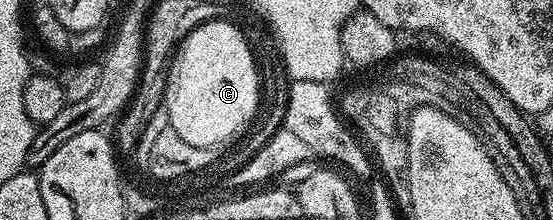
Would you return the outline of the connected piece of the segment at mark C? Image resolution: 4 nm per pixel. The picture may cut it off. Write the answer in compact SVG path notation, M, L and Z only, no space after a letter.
M225 18L217 20L210 20L206 24L201 24L196 30L192 30L192 34L188 34L179 46L178 51L174 53L170 61L170 70L166 74L166 94L164 97L164 116L176 134L184 138L191 146L202 148L218 148L225 146L235 139L245 129L246 125L250 123L250 119L256 114L258 109L258 67L254 65L254 51L250 48L250 41L247 33L241 32L234 24L229 24Z

